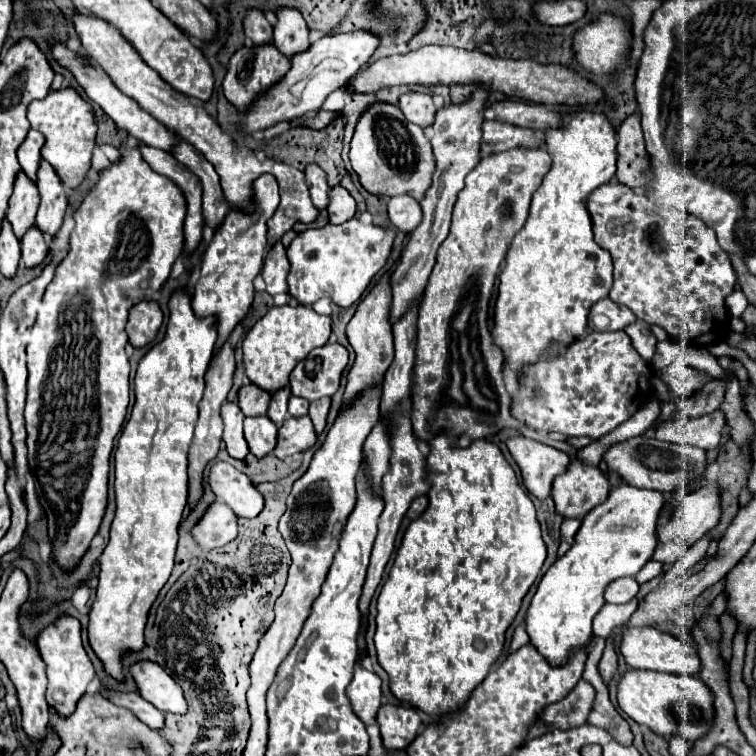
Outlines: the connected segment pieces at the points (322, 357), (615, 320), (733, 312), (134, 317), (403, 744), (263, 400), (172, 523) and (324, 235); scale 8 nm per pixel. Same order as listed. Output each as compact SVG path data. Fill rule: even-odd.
M326 343L324 347L312 349L290 375L292 395L308 401L332 397L338 391L340 377L346 365L348 351L338 343Z
M610 297L600 299L594 303L588 315L588 325L594 331L618 331L630 325L636 319L636 315L618 303L614 303Z
M734 291L726 297L726 307L728 307L730 317L740 317L744 313L744 309L748 307L748 299L742 291Z
M142 301L130 309L128 317L128 337L132 347L148 345L162 325L162 311L156 301Z
M382 705L376 717L382 733L382 745L388 751L406 749L422 725L416 709L404 705Z
M252 383L240 387L240 391L238 391L238 405L246 417L266 415L270 399L272 399L272 395L268 391L264 391Z
M178 291L170 299L170 321L166 337L152 347L140 361L134 377L136 403L132 407L130 419L122 429L114 455L114 491L116 491L116 517L110 529L110 541L100 555L98 571L98 589L96 601L90 609L88 623L88 643L94 649L96 657L102 661L104 671L124 683L126 675L122 671L122 659L128 651L138 653L144 647L144 627L152 603L156 601L160 589L166 585L172 567L174 551L178 543L178 525L188 497L188 449L192 445L196 421L198 421L198 403L204 391L204 375L212 359L212 349L216 343L216 321L212 317L198 319L190 307L192 299L186 291Z
M358 219L300 233L286 251L290 261L290 295L302 305L312 305L320 297L330 297L340 307L354 305L364 295L372 277L386 265L394 239L394 229L364 225Z

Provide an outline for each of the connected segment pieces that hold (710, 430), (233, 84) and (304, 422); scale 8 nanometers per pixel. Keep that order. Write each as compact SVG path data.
M714 411L698 419L666 421L656 429L656 439L680 445L694 445L708 451L720 443L724 425L724 415L720 411Z
M274 45L242 47L240 51L236 51L232 55L228 73L222 81L224 97L236 107L236 111L242 111L242 107L246 107L246 103L250 103L250 99L254 99L254 95L258 95L258 91L266 91L266 87L270 87L270 83L278 83L278 79L282 79L282 75L288 69L290 69L290 59L284 57Z
M286 417L282 427L278 429L278 445L274 455L278 459L290 457L294 453L302 453L316 443L316 431L310 423L310 417Z

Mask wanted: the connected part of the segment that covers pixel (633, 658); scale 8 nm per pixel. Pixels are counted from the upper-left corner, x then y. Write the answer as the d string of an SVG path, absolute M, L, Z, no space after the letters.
M628 627L622 633L620 653L624 655L626 663L634 669L654 669L654 671L678 673L678 675L696 675L700 671L698 653L690 643L676 639L668 633L662 633L654 627Z

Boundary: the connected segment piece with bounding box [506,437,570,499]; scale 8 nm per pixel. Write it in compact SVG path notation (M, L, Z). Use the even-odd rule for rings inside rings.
M512 437L506 441L506 447L522 471L524 487L538 499L550 495L554 477L570 463L564 451L526 437Z

